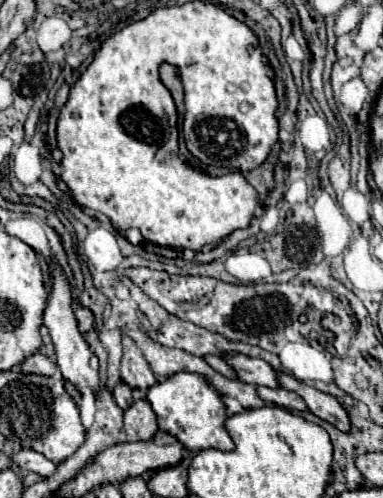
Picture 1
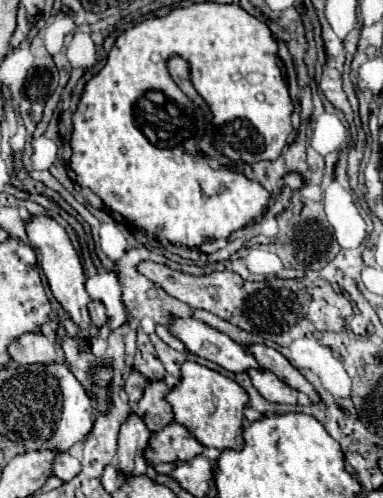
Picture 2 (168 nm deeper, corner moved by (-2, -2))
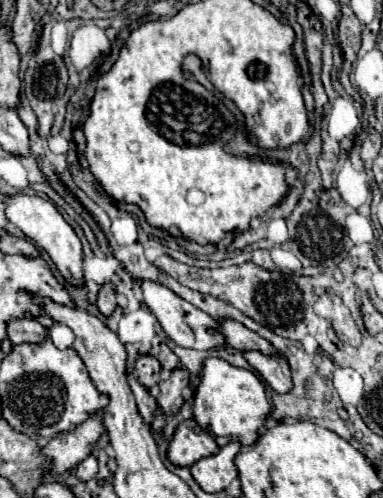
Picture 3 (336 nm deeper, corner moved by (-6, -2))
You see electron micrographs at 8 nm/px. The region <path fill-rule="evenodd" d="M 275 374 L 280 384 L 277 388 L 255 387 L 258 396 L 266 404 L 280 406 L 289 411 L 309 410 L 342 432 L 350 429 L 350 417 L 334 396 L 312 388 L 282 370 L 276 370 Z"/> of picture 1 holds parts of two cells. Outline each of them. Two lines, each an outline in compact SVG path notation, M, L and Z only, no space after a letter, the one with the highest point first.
M276 370L275 374L277 374L280 386L298 394L304 400L309 412L319 416L324 421L326 420L342 432L347 432L350 429L350 417L334 396L321 392L317 388L312 388L312 386L308 386L308 384L282 370Z
M257 386L258 396L264 400L266 404L280 406L289 411L308 411L304 400L292 391L278 386L277 388L267 388L266 386Z

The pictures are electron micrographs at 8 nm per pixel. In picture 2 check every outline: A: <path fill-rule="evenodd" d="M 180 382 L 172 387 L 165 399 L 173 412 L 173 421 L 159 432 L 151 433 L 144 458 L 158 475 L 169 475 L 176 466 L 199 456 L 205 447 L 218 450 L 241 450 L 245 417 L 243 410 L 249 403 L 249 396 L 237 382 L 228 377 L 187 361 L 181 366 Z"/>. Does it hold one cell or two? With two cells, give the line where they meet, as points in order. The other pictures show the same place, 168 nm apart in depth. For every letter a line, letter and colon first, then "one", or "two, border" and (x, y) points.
A: two, border (173, 421), (175, 420), (180, 423), (204, 447)

